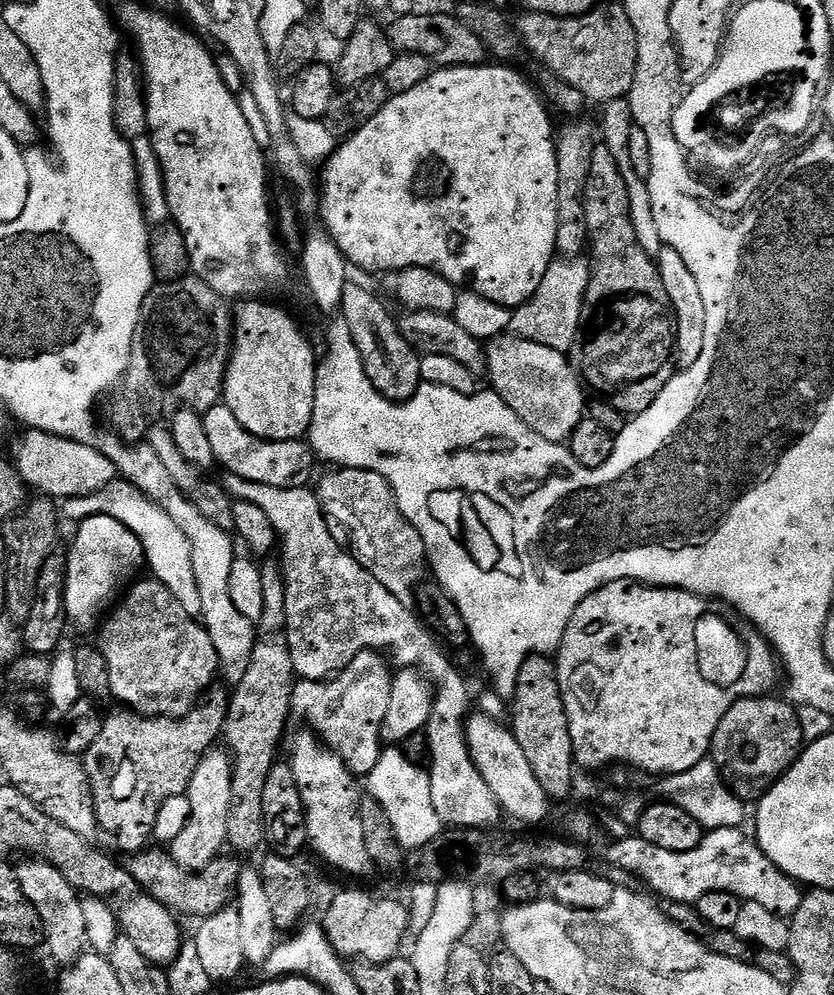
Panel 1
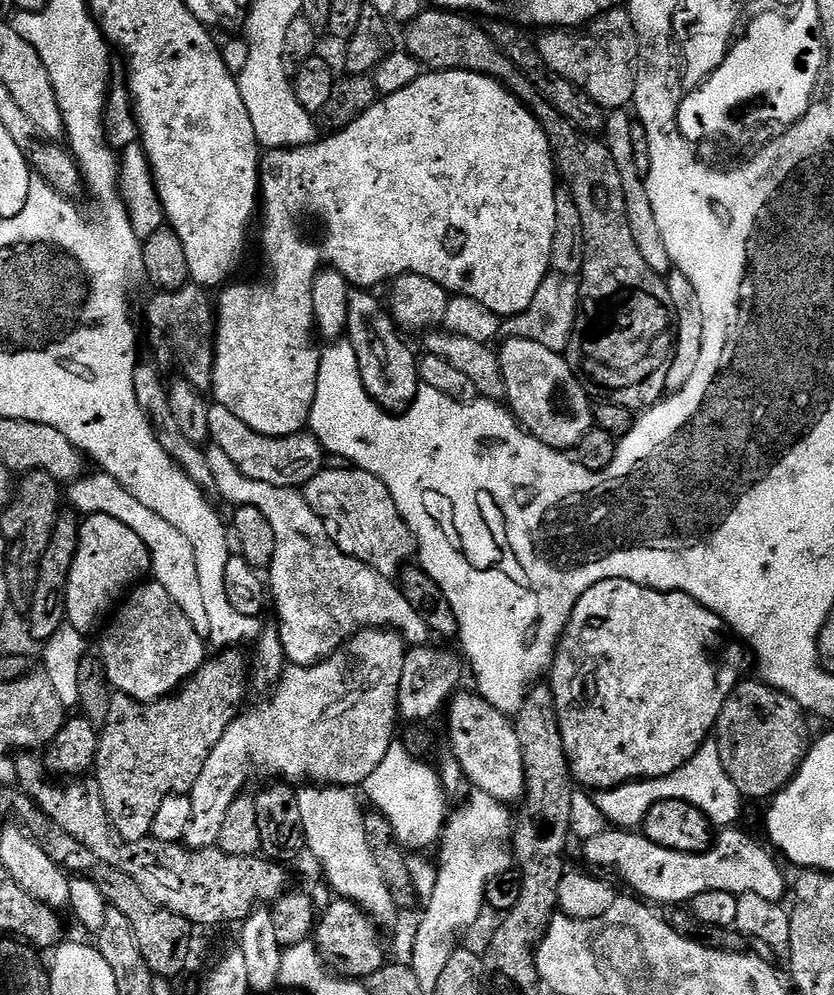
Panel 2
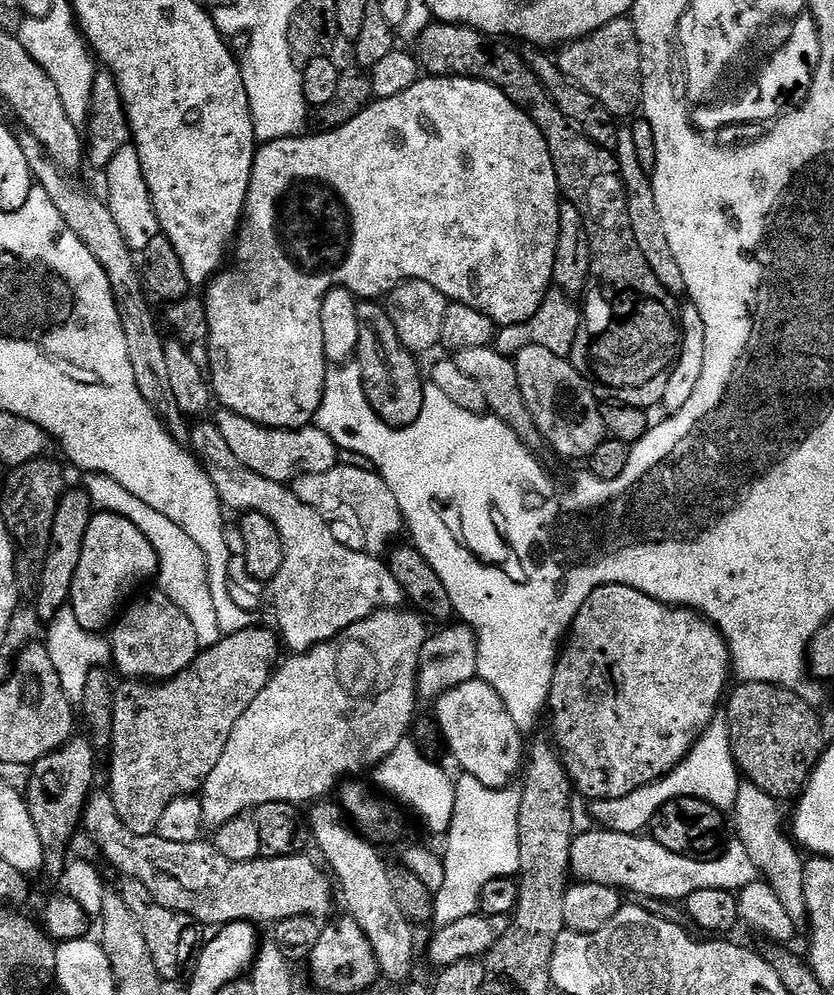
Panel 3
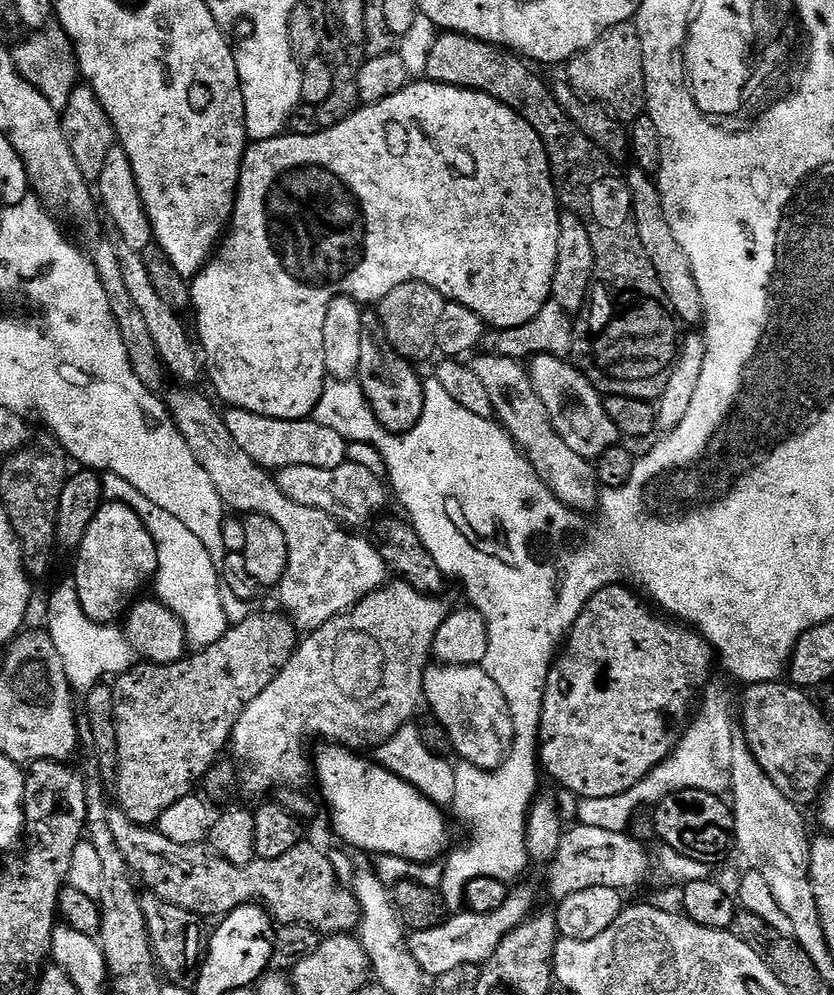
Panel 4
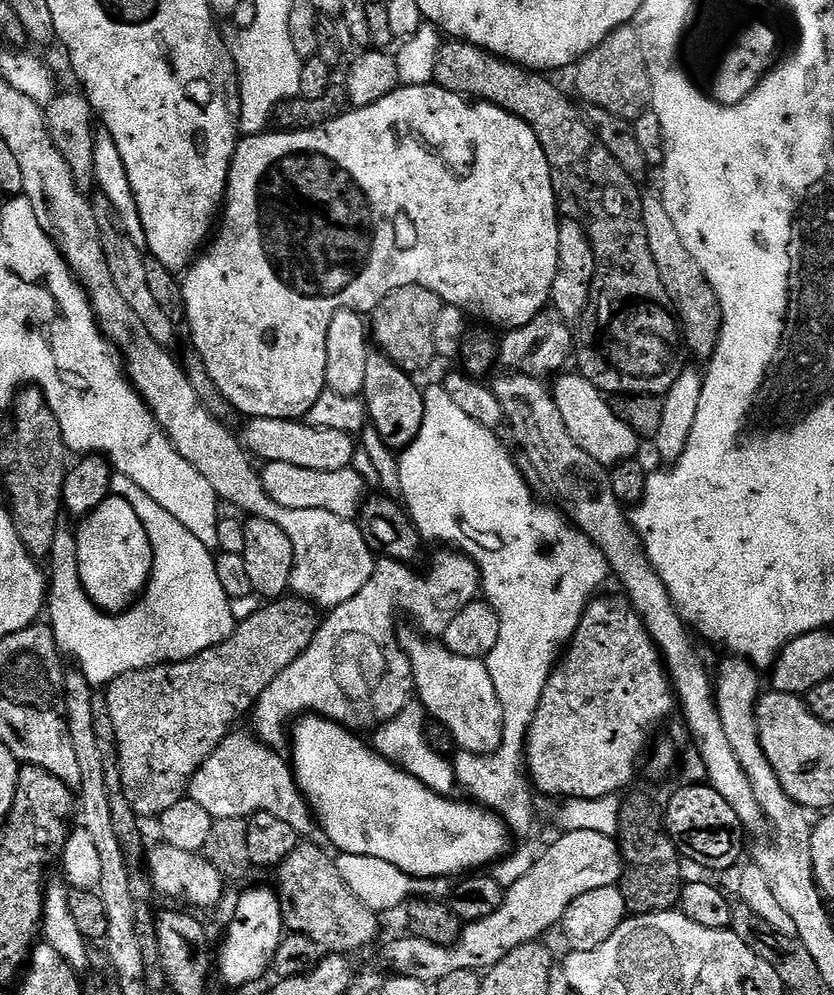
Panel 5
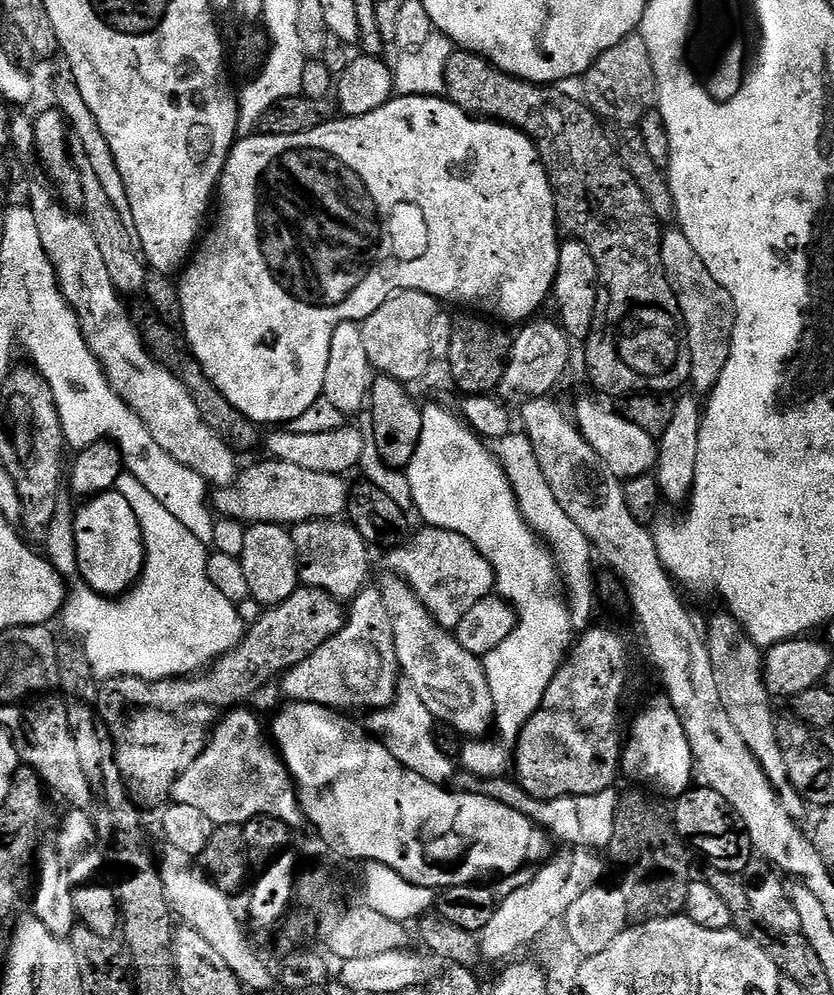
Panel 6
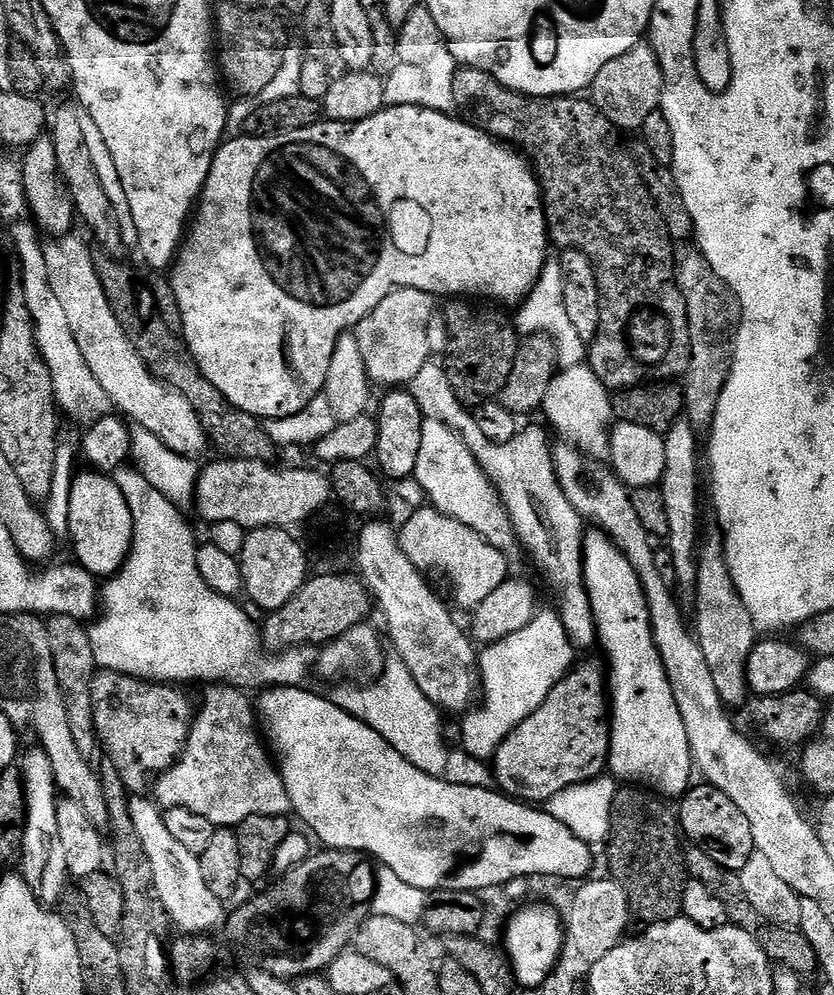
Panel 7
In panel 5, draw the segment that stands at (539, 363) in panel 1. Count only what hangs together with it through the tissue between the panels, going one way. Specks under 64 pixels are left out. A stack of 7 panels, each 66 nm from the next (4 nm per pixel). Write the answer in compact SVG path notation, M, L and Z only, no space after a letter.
M579 374L564 375L555 377L556 385L551 385L550 391L558 406L558 414L562 414L562 422L573 442L582 446L582 450L586 450L590 458L605 466L615 466L633 459L642 444L641 437L634 430L630 430L630 426L626 426L622 418L614 414L611 403L586 377Z

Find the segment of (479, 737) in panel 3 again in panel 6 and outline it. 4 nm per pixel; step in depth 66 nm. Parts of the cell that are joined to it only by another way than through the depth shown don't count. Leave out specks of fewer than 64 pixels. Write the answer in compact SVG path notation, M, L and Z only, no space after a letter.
M393 575L387 579L379 589L386 602L388 617L392 619L396 657L407 687L418 690L418 698L422 698L426 710L430 710L433 721L449 724L464 738L483 737L487 733L484 731L493 727L496 714L483 659L470 654L470 650L462 650L455 635L428 613L405 580Z

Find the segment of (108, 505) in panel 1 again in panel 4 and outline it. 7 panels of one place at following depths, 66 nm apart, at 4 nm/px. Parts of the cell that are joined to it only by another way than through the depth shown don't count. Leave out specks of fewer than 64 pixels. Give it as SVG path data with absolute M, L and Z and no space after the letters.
M103 473L104 500L125 504L138 514L140 521L146 526L150 538L154 538L154 546L158 550L158 566L154 577L156 584L155 595L161 604L164 604L184 624L184 632L188 635L189 645L199 650L218 642L228 633L229 623L226 618L226 610L222 606L222 576L218 571L218 565L206 554L206 546L198 542L193 534L174 514L161 510L154 506L146 494L134 490L126 478L118 478L118 474Z

